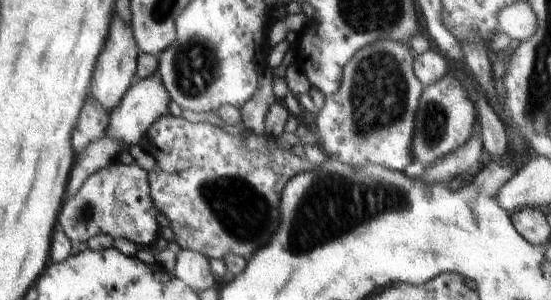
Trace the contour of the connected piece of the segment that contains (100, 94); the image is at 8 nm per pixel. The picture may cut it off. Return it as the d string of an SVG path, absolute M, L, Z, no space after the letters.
M112 18L110 22L110 30L108 30L108 40L106 40L106 46L96 62L96 68L94 68L94 86L90 86L90 90L94 92L94 100L98 102L100 106L104 106L104 110L108 110L110 113L118 102L123 100L123 94L135 81L135 74L138 68L136 52L137 42L135 41L132 26L128 26L124 20Z

